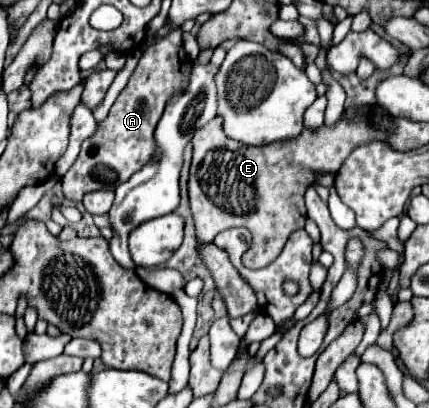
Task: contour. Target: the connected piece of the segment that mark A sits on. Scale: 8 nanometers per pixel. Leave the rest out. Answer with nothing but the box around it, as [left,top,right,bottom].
[61,28,189,200]

